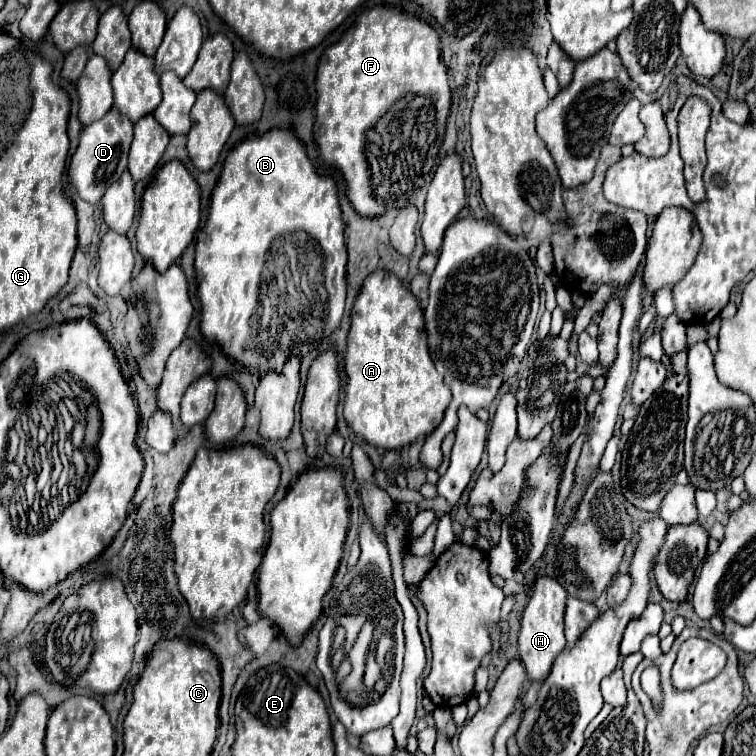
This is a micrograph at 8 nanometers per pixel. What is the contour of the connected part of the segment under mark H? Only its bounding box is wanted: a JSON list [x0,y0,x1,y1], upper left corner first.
[519,575,567,681]

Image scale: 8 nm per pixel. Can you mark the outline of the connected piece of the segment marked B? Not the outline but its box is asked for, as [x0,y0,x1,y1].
[195,127,347,377]

